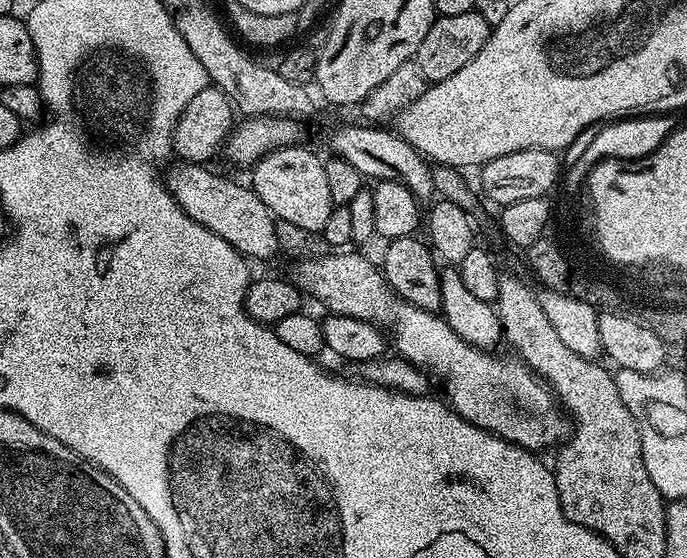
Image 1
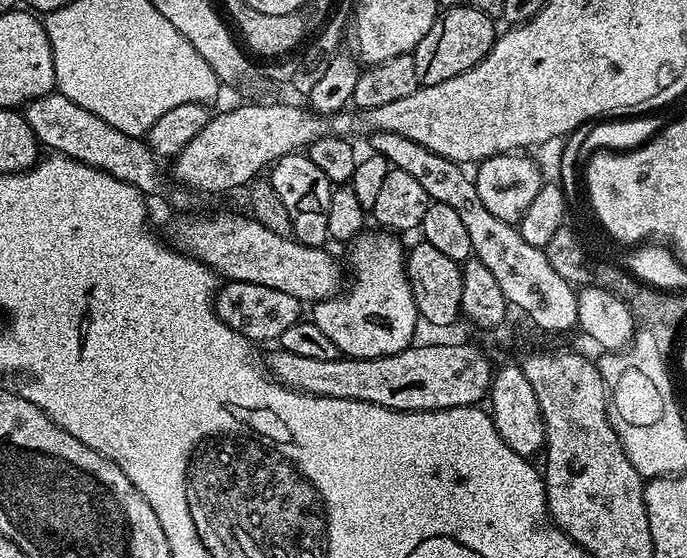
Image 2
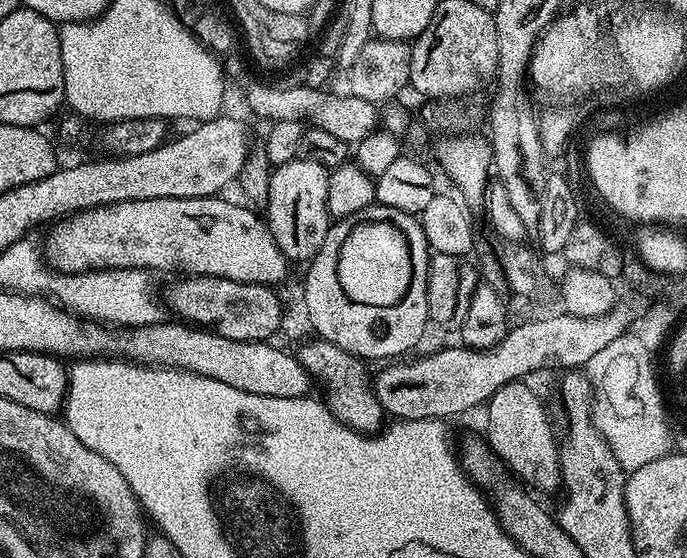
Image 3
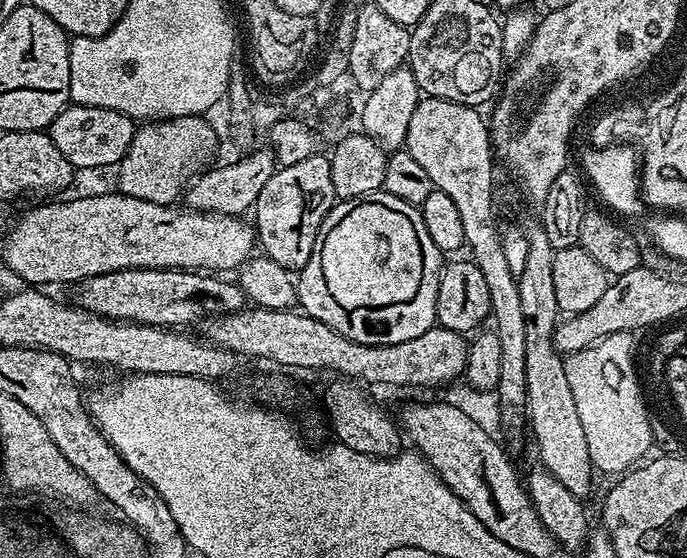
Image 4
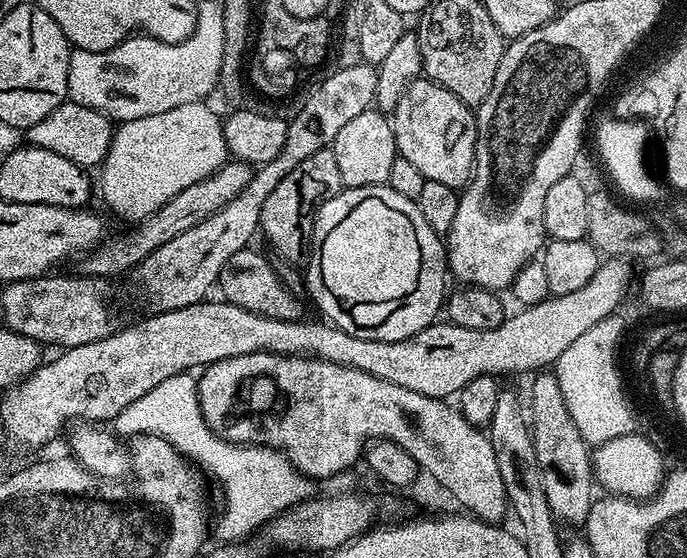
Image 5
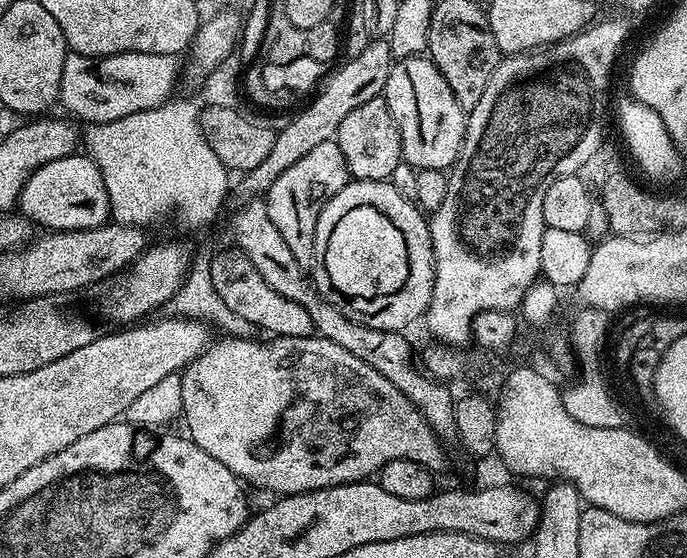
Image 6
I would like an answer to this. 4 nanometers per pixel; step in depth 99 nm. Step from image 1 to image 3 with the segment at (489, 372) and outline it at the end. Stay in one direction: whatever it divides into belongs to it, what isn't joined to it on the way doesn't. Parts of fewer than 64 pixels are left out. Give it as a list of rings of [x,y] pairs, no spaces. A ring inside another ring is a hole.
[[[220,194],[198,198],[150,198],[105,204],[103,208],[86,208],[55,225],[57,228],[48,236],[47,263],[64,274],[86,274],[91,270],[110,268],[162,268],[166,272],[180,272],[176,274],[188,276],[217,276],[234,282],[280,286],[288,276],[290,265],[284,249],[259,211],[235,199],[224,198]]]

